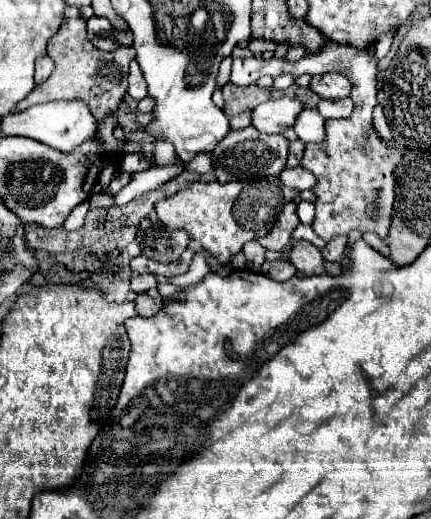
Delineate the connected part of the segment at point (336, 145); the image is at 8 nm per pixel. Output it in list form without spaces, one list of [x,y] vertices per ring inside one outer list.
[[[328,42],[328,50],[320,56],[304,56],[296,64],[276,58],[234,58],[228,82],[248,86],[260,76],[314,76],[324,72],[344,74],[352,82],[350,98],[354,100],[354,112],[346,120],[326,120],[326,138],[318,144],[306,144],[300,166],[316,176],[316,184],[312,188],[316,194],[316,218],[312,228],[326,242],[336,236],[346,236],[352,230],[374,232],[378,238],[386,240],[392,222],[392,204],[396,200],[394,168],[402,160],[402,150],[398,150],[392,142],[382,140],[372,122],[372,110],[376,106],[376,62],[372,50],[352,50],[350,46],[334,46],[334,42]]]

